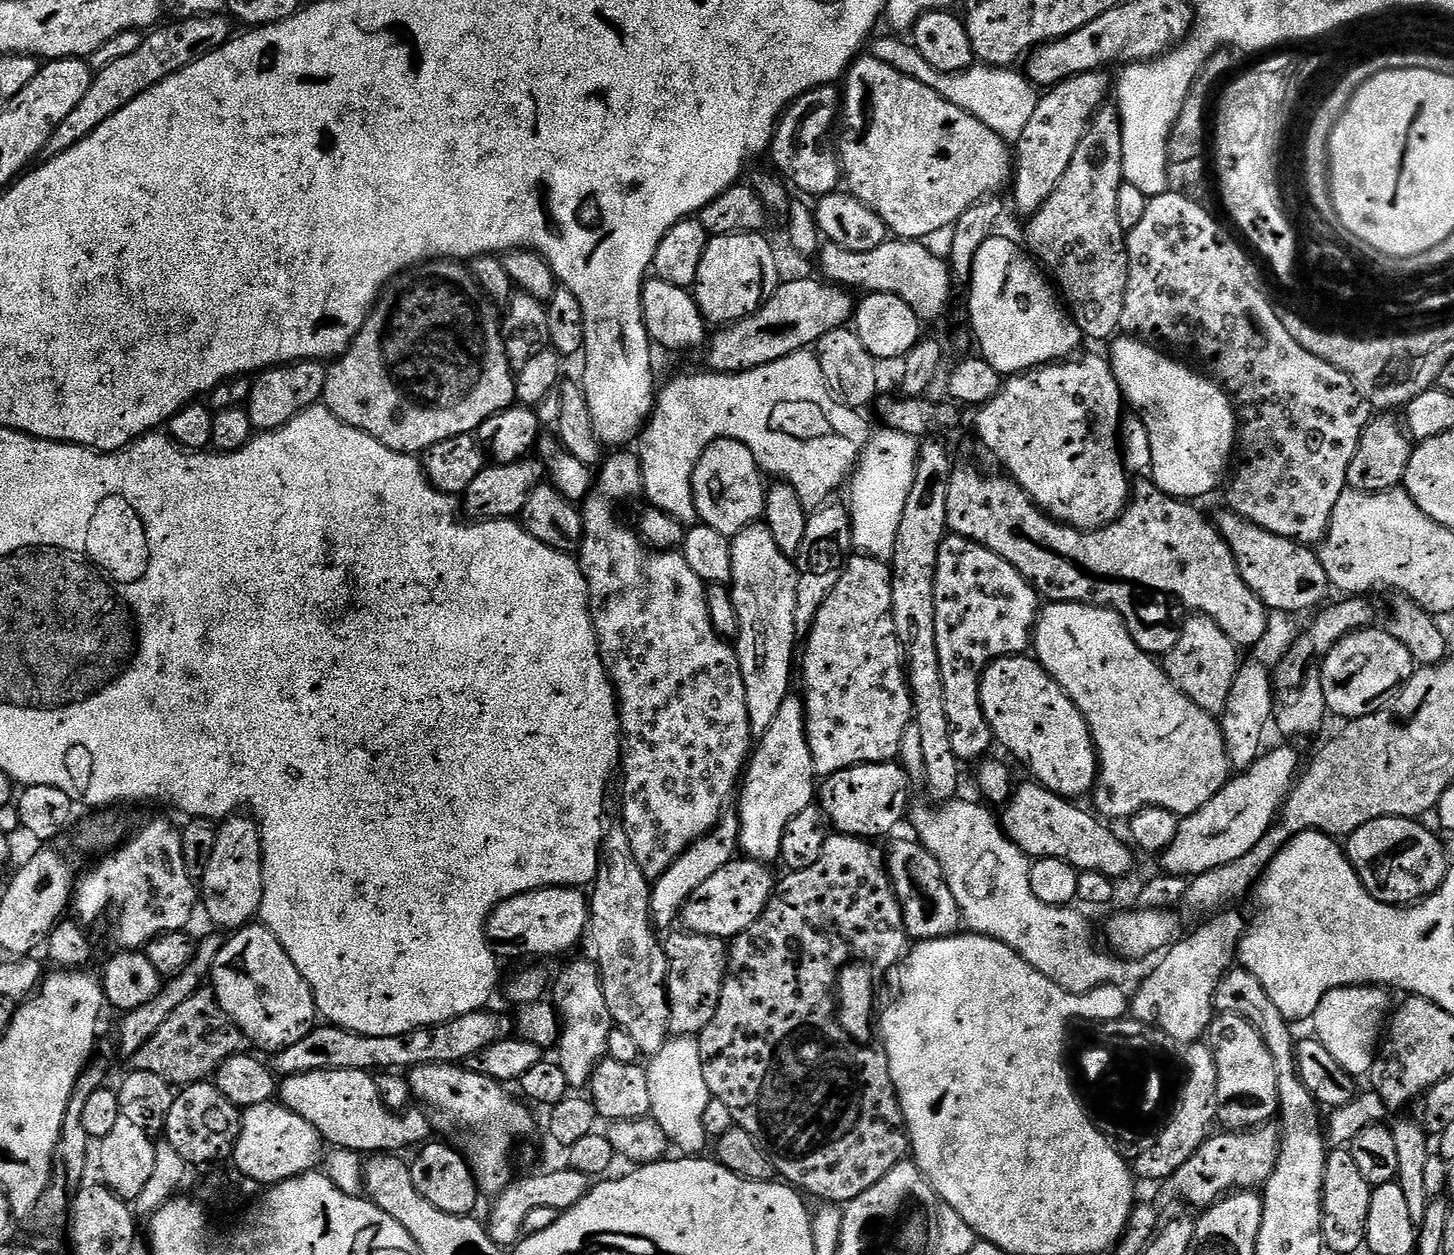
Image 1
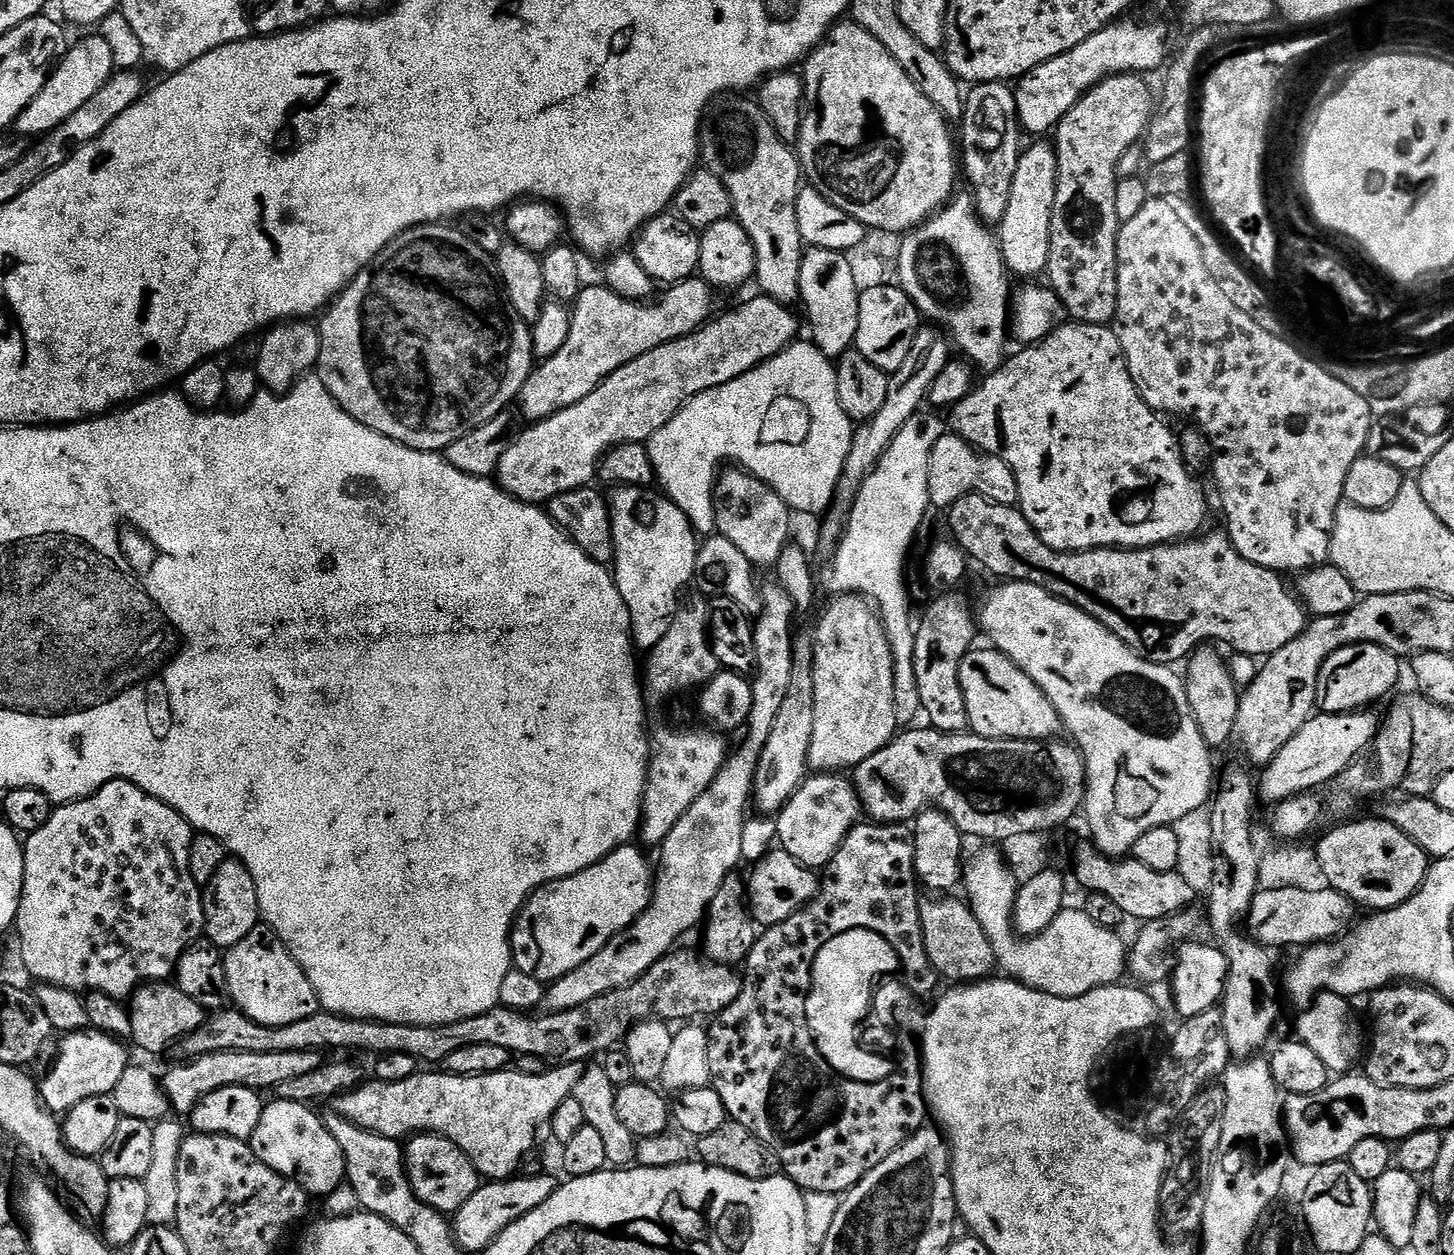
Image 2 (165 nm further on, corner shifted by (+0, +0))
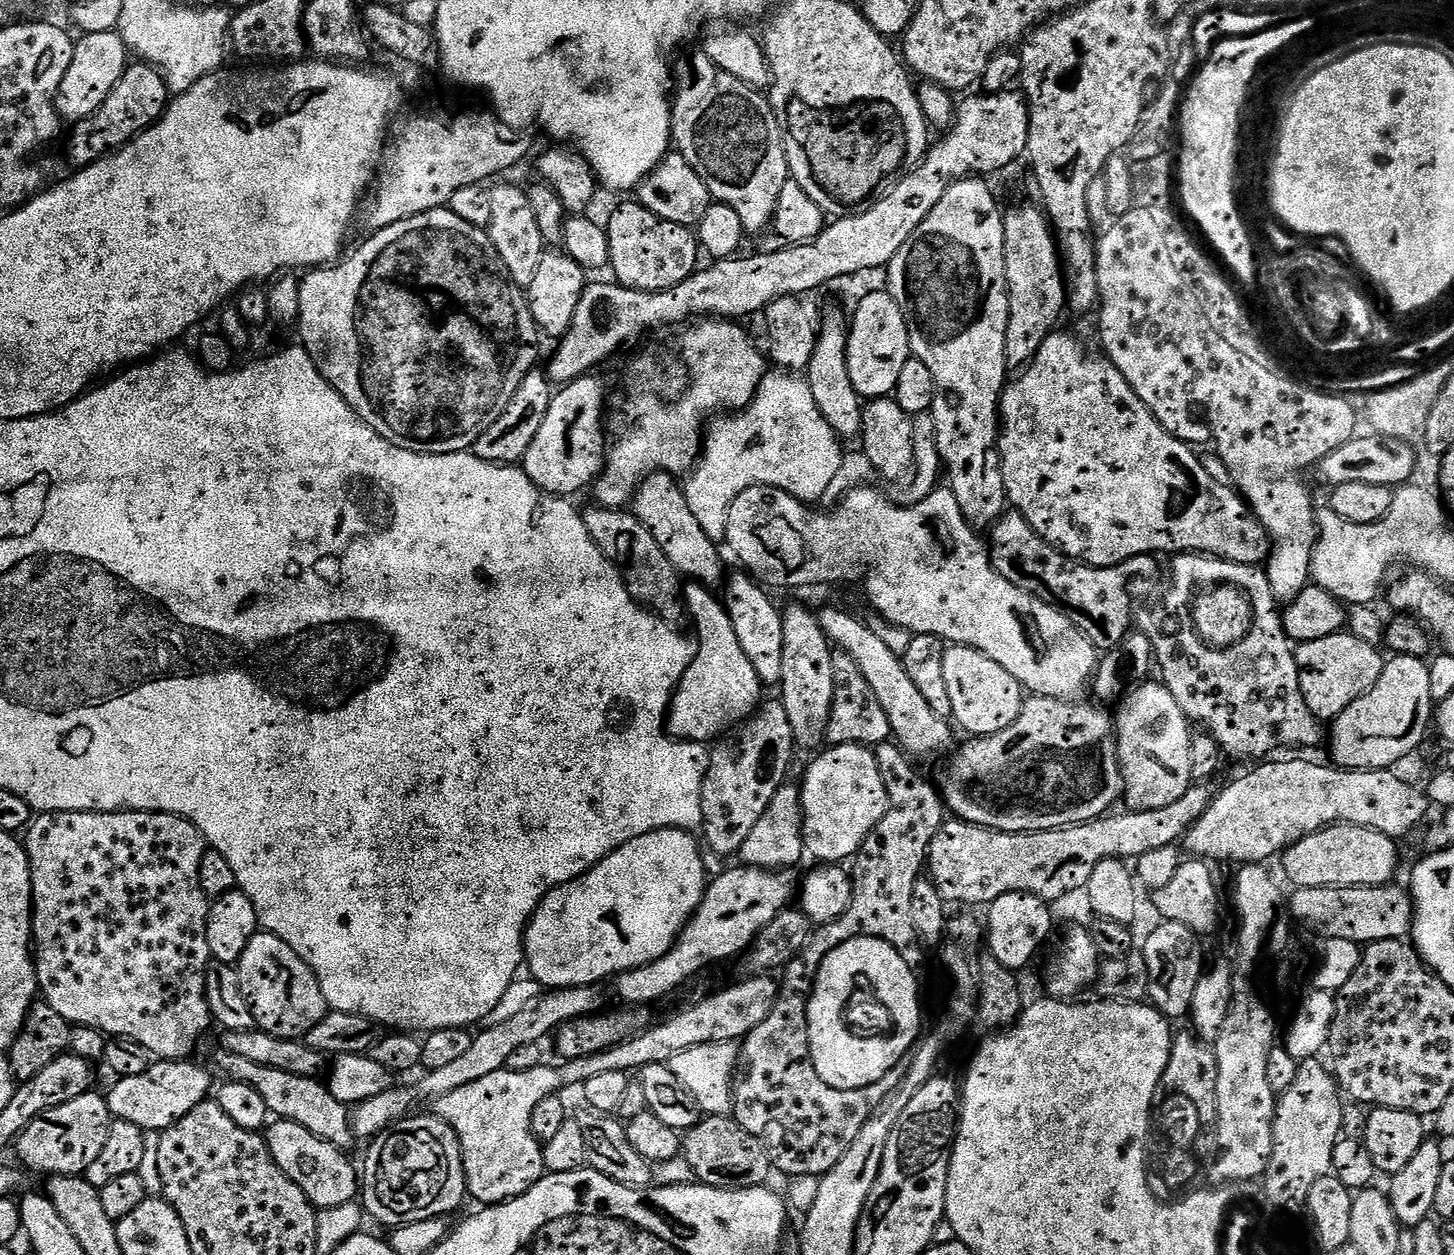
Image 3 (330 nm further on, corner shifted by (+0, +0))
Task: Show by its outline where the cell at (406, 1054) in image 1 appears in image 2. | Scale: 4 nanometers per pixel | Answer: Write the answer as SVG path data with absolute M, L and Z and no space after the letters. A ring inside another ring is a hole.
M285 1050L279 1054L215 1052L210 1056L200 1056L197 1060L180 1062L177 1068L170 1069L162 1076L162 1085L171 1111L191 1114L194 1106L198 1106L198 1102L202 1102L202 1098L206 1098L208 1094L214 1094L214 1090L222 1090L226 1086L274 1090L282 1086L282 1082L291 1082L294 1078L303 1078L305 1074L318 1070L321 1063L321 1053L304 1050Z

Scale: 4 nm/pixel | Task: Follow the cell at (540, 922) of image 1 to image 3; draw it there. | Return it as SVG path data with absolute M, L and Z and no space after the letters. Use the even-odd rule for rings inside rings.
M663 828L654 830L650 834L642 834L642 838L630 838L626 846L614 850L602 862L598 862L586 874L574 878L570 882L560 884L554 890L550 890L542 898L542 902L534 910L528 929L524 932L524 958L526 968L529 968L531 979L537 980L545 989L557 988L587 988L599 985L599 980L615 977L621 972L629 972L643 964L657 960L662 954L669 951L675 944L680 932L688 925L688 920L694 914L694 910L700 905L700 899L704 897L706 887L706 875L704 876L704 860L700 857L701 845L696 845L697 837L691 832L683 832L680 828Z

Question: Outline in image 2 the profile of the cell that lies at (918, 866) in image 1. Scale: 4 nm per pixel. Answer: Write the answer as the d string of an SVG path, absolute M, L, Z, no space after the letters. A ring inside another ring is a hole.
M928 898L920 905L922 935L925 939L926 954L933 969L940 971L953 985L971 984L989 979L997 971L994 946L982 930L982 922L974 918L972 909L963 899Z

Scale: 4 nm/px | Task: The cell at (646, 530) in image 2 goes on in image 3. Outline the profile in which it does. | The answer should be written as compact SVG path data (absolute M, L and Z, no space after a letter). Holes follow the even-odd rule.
M695 582L683 587L686 612L696 626L696 649L665 716L665 731L671 738L703 744L753 715L759 709L764 691L759 674L742 650L725 605L711 592L707 585Z

